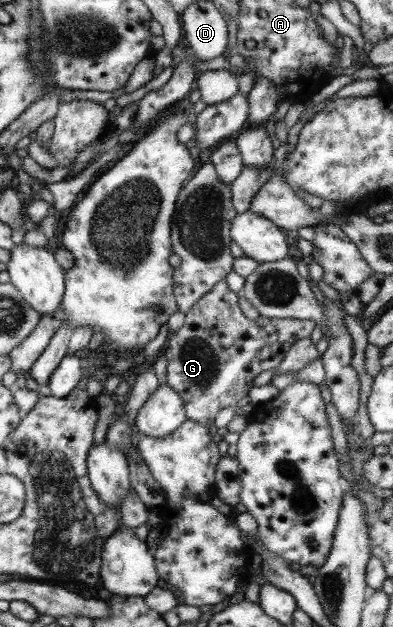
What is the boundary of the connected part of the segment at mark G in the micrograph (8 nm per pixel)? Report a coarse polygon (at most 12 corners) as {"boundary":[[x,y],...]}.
{"boundary":[[224,280],[168,331],[165,384],[213,423],[310,320],[248,320]]}

